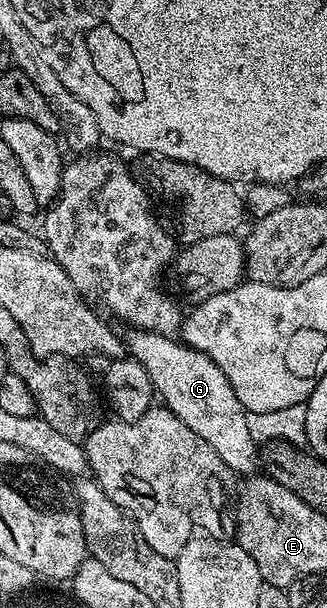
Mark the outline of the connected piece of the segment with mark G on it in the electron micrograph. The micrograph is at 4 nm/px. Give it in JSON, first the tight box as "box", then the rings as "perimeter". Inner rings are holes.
{"box":[125,329,261,477],"perimeter":[[[136,329],[129,334],[125,341],[128,354],[143,365],[162,404],[207,441],[230,472],[244,477],[256,476],[261,467],[261,451],[247,425],[248,412],[235,397],[226,374],[205,354],[174,336]]]}

